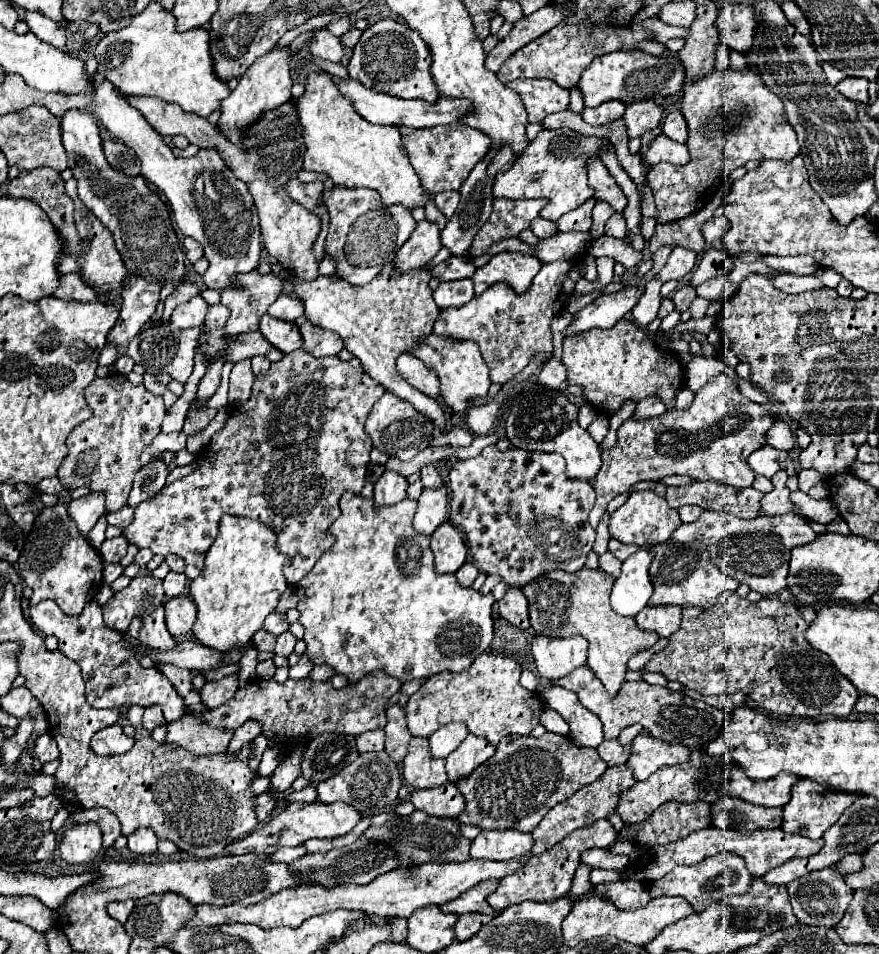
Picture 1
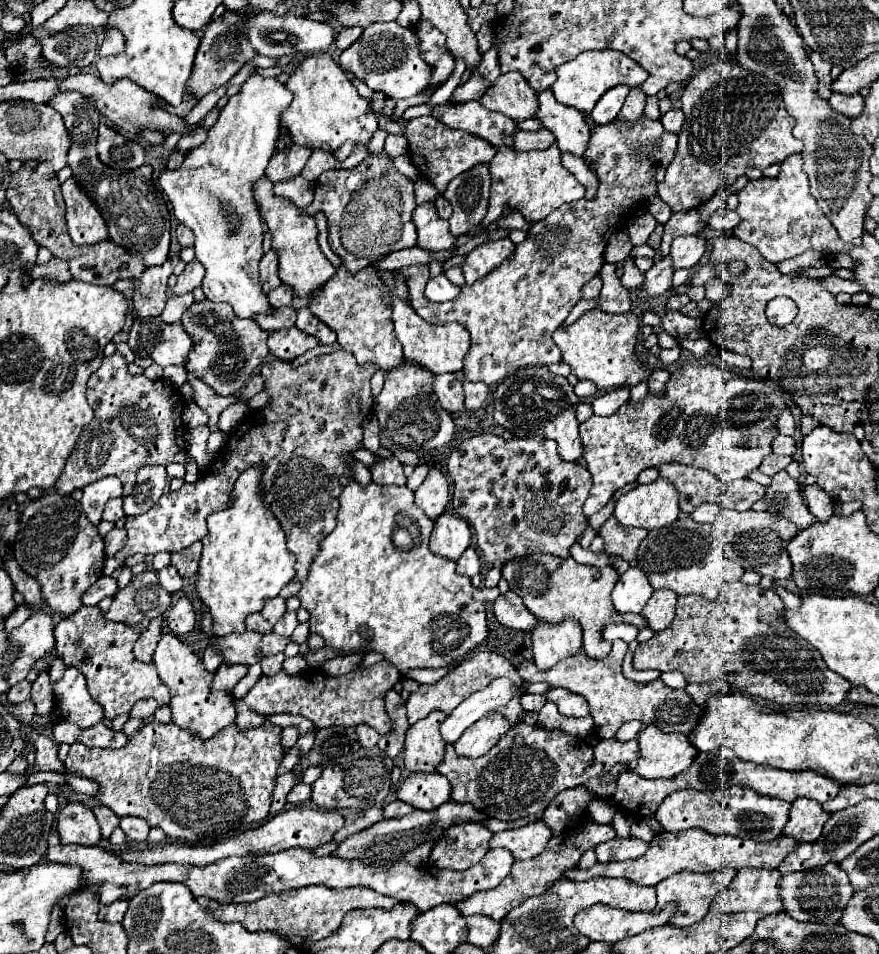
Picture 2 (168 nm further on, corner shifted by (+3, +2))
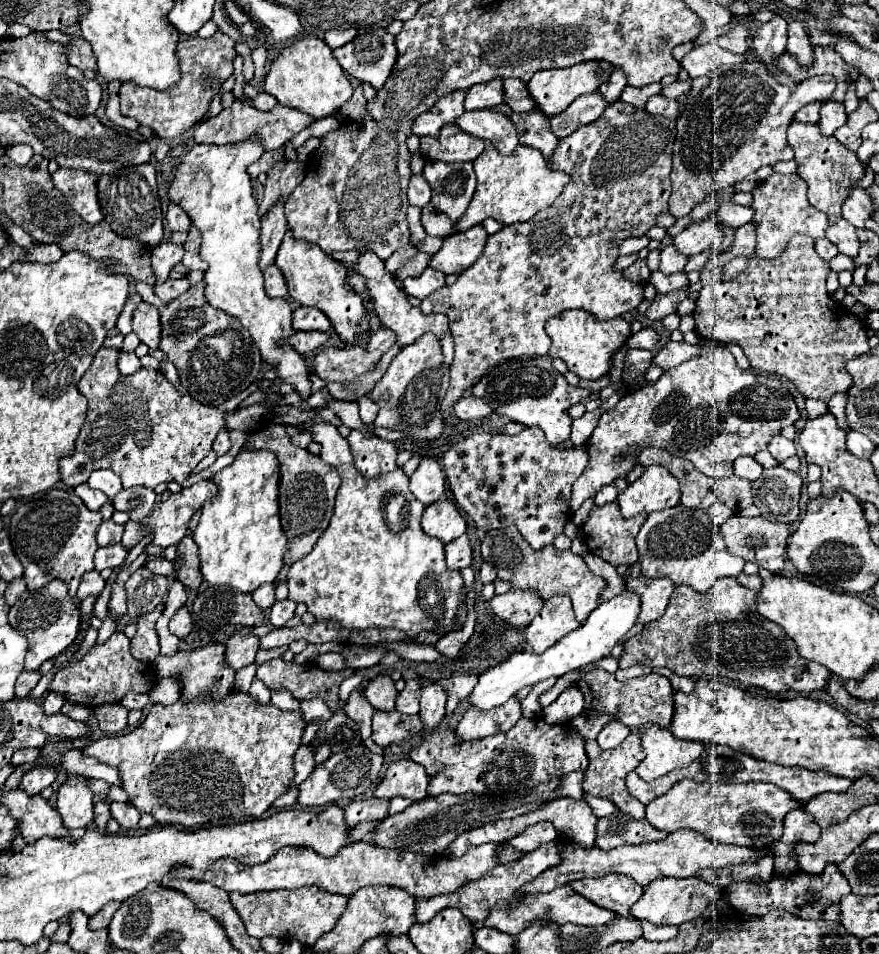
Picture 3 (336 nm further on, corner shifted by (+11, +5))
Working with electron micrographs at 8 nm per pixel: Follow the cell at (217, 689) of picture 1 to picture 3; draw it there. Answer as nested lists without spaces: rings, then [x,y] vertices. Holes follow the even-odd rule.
[[[243,627],[237,635],[229,637],[225,643],[225,661],[233,671],[247,667],[255,661],[255,653],[259,651],[259,637],[249,633],[249,627]]]

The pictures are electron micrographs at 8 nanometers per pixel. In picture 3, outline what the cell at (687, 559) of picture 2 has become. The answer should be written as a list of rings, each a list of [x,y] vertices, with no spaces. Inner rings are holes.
[[[683,505],[649,513],[637,535],[637,549],[643,577],[669,577],[675,585],[687,585],[699,593],[705,593],[719,577],[737,577],[745,567],[741,557],[727,553],[721,531],[707,513]]]

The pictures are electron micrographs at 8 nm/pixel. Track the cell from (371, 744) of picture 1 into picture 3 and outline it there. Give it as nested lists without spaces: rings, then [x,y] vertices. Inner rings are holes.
[[[355,689],[351,693],[351,697],[347,699],[345,705],[345,713],[349,719],[353,719],[359,725],[359,733],[361,739],[369,739],[371,737],[371,715],[373,715],[373,707],[369,705],[369,701],[359,693],[359,689]]]

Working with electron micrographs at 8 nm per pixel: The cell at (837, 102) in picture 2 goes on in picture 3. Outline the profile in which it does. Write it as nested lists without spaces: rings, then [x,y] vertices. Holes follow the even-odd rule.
[[[825,101],[821,107],[821,119],[819,119],[819,127],[823,135],[833,135],[841,125],[845,125],[847,121],[847,113],[845,113],[845,105],[841,101]]]

